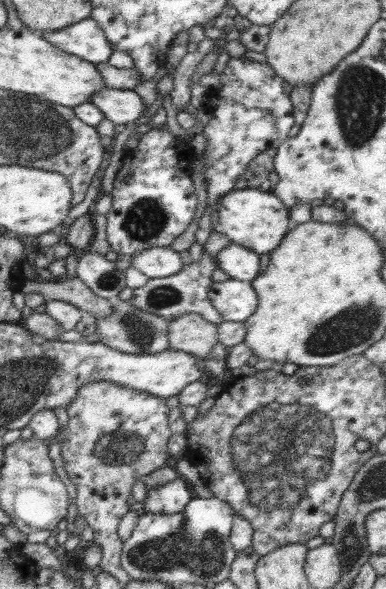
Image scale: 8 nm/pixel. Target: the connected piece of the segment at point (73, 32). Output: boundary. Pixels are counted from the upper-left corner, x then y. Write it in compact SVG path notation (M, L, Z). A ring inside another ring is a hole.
M91 17L54 32L43 32L40 35L61 51L76 55L93 64L107 62L114 52L103 29Z

